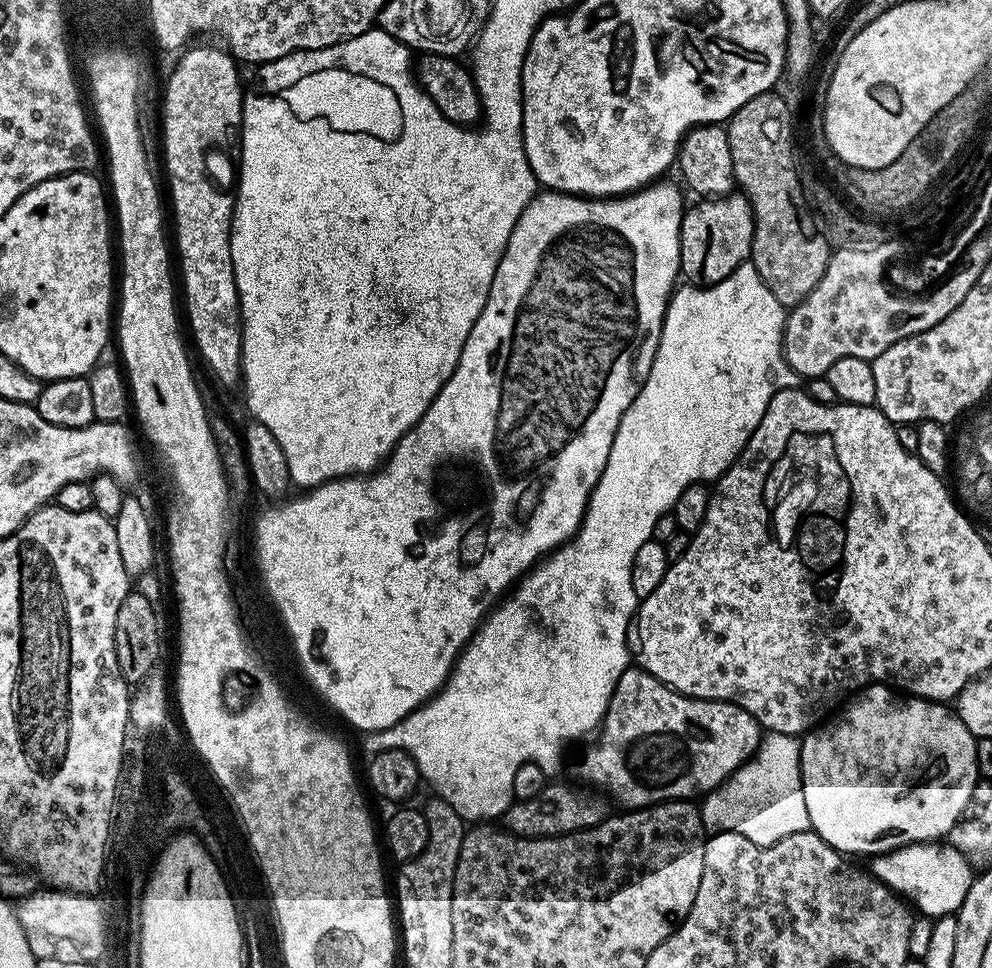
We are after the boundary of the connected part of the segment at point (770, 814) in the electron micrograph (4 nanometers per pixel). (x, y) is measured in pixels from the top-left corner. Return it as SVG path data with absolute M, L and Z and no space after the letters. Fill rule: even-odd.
M768 732L748 763L703 797L702 815L705 829L737 832L763 848L790 834L809 831L800 777L800 740Z

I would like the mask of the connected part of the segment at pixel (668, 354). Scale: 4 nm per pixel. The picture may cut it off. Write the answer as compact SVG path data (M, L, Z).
M745 262L739 264L729 276L722 278L722 282L707 286L683 286L677 287L672 293L672 299L668 302L668 309L664 315L662 334L658 342L658 350L654 354L654 362L650 366L650 374L646 382L638 390L634 402L622 414L622 422L614 434L614 442L610 446L610 458L606 458L606 466L594 486L594 490L588 499L588 505L584 511L584 521L575 536L566 544L561 544L555 552L540 561L535 568L529 571L511 589L510 594L505 595L485 615L481 625L476 629L472 639L469 640L464 651L456 657L456 667L448 676L443 688L420 707L408 715L405 720L398 721L394 726L383 728L381 732L367 733L367 740L381 748L402 748L414 762L420 771L420 779L425 785L433 788L435 795L441 800L450 802L454 810L465 822L488 822L503 817L504 811L514 802L512 787L514 786L514 773L518 766L523 764L537 764L543 772L555 774L560 768L560 759L564 756L564 747L571 740L579 736L595 733L604 719L604 711L608 709L608 699L612 696L614 686L618 678L630 666L630 625L638 611L638 597L634 594L630 582L630 570L634 566L634 554L638 554L638 546L642 542L652 539L654 522L662 518L662 514L670 512L678 502L678 494L686 490L688 484L703 484L715 482L724 475L724 471L732 465L740 451L746 446L750 434L762 422L766 414L766 406L770 406L770 398L774 393L787 388L800 388L802 378L786 362L782 350L782 338L784 337L784 317L786 309L783 304L770 294L766 282L758 274L758 270Z

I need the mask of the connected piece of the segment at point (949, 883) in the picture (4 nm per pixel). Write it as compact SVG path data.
M933 842L931 844L907 844L881 856L871 857L871 875L891 888L909 905L916 904L920 916L939 918L951 916L960 909L974 879L973 861L963 856L953 844Z

